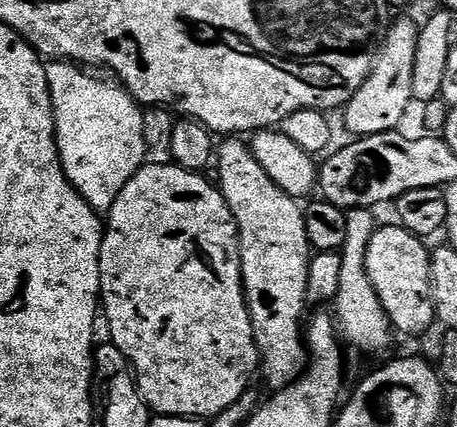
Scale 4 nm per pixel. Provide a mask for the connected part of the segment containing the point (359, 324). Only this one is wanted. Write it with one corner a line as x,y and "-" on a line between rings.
352,209
347,212
348,239
344,239
344,247
340,250
340,287
332,302
336,314
336,325
341,338
364,353
382,353
390,345
392,326
390,317
384,311
380,299
376,295
376,287
372,287
372,279
368,275
366,256
368,243
376,228
375,214
368,209

